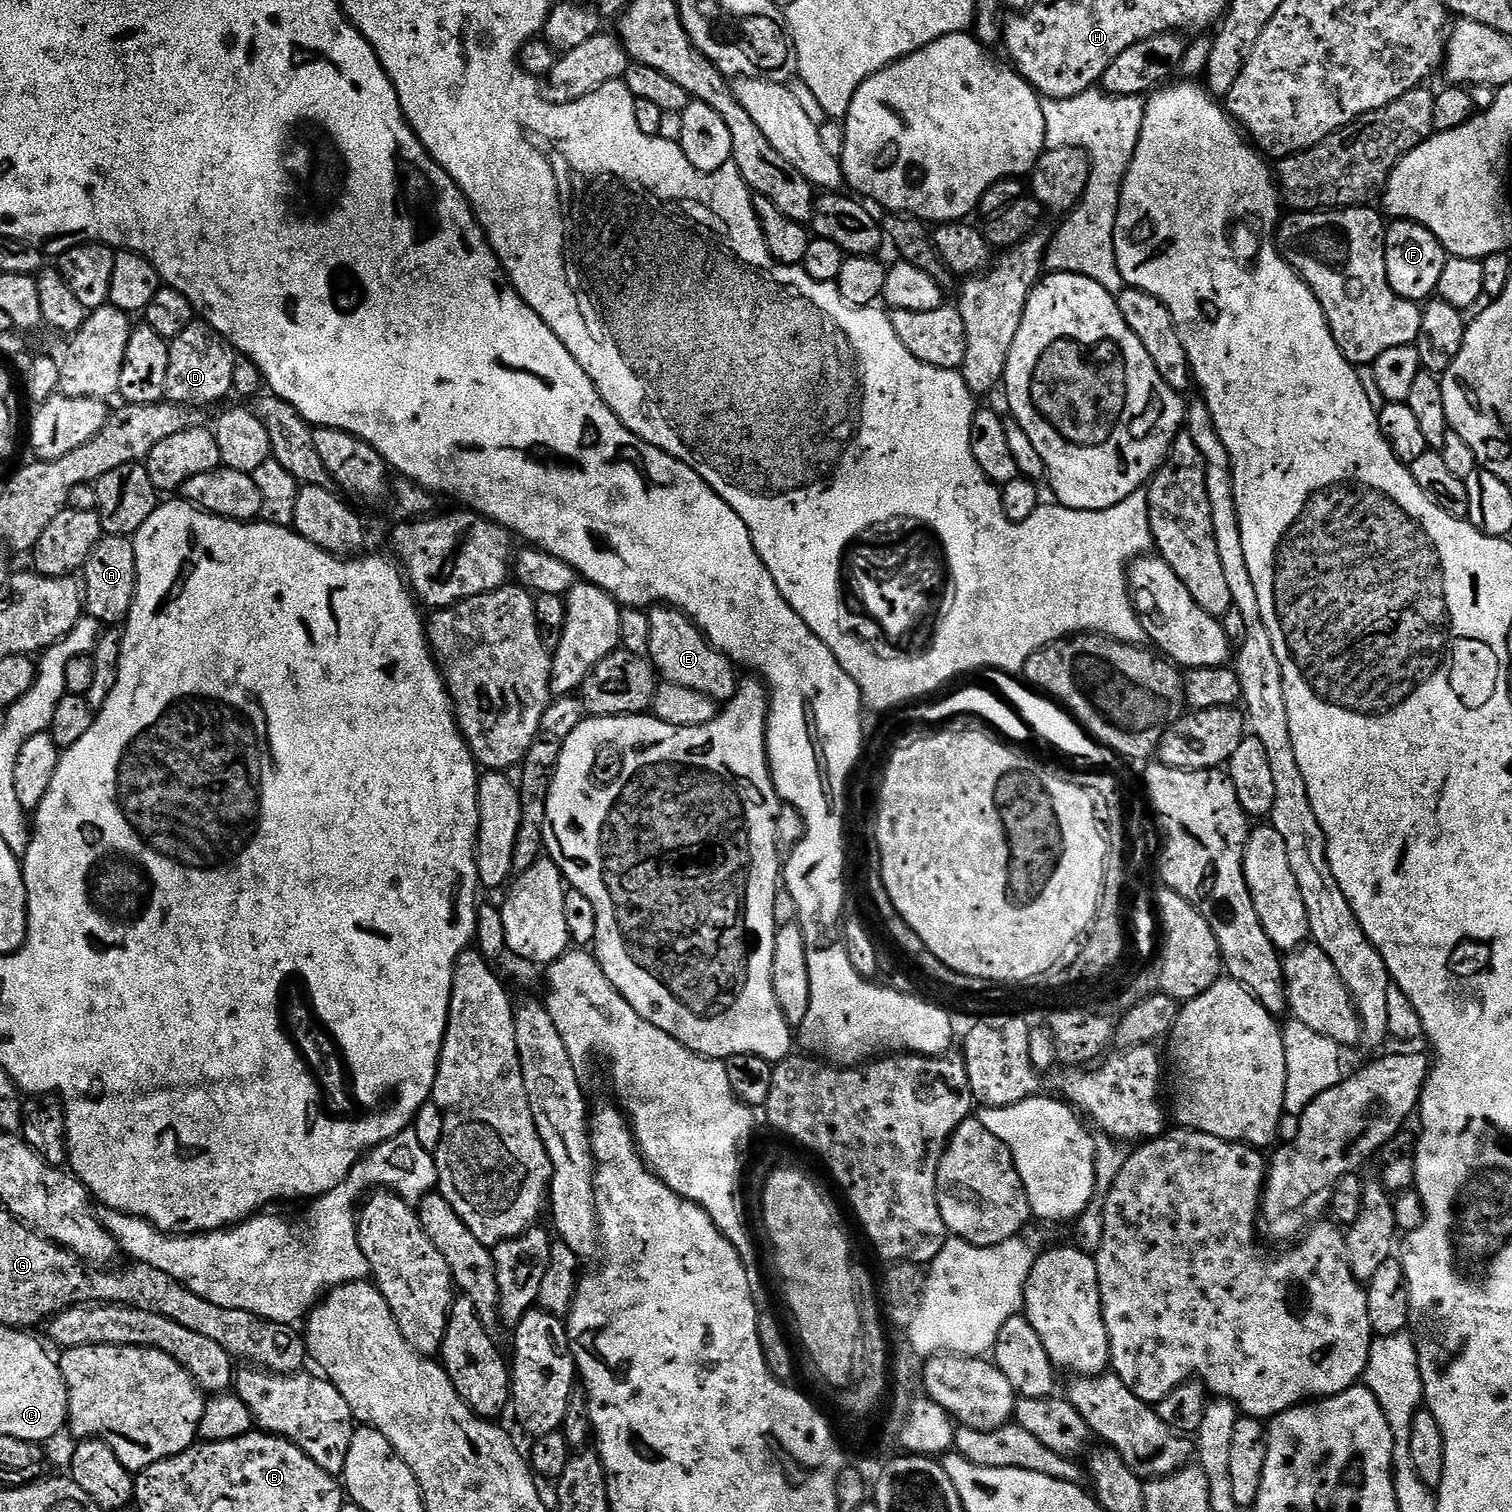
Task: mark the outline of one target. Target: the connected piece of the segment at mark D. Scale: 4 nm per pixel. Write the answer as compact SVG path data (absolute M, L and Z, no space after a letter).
M193 319L190 326L186 326L186 330L182 330L182 334L178 334L178 338L174 338L168 345L170 350L170 366L166 369L166 400L169 404L185 404L187 408L207 409L207 404L216 404L219 400L224 400L230 396L232 392L232 383L234 382L234 362L237 358L237 351L231 344L225 340L222 334L218 334L218 330L214 330L209 324L204 323L203 319Z

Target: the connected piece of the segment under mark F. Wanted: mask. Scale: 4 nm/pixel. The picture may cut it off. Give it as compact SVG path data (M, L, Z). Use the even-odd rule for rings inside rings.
M1398 219L1387 225L1384 234L1384 274L1394 296L1401 296L1410 302L1427 301L1435 293L1448 257L1442 242L1438 242L1438 238L1426 230L1426 226L1413 220Z

